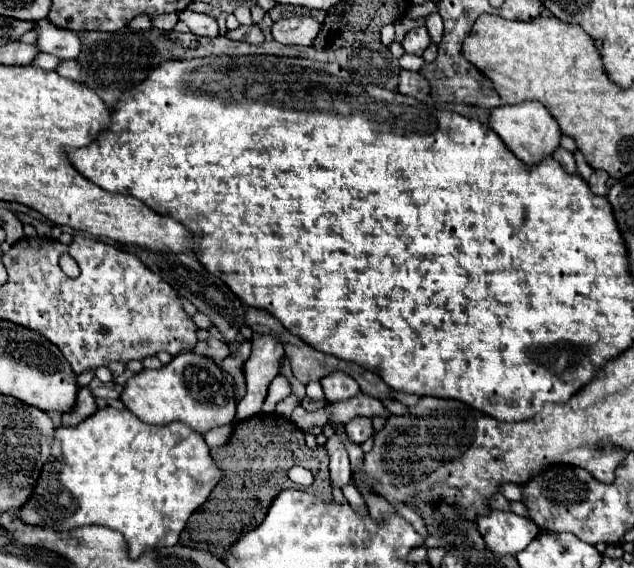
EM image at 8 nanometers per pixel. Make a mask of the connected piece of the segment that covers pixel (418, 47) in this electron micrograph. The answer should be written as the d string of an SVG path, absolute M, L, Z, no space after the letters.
M418 27L418 29L408 31L402 41L404 51L412 53L412 55L422 55L428 45L430 45L430 35L428 35L426 27Z

